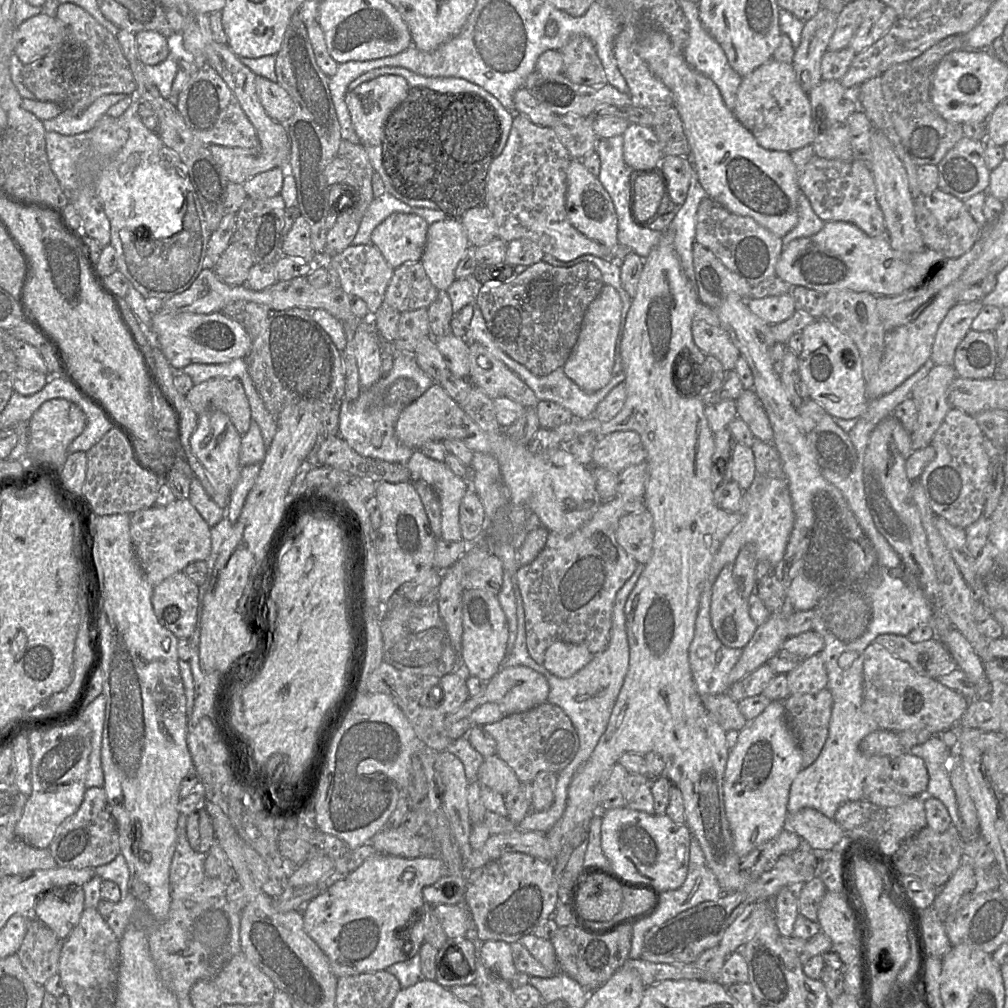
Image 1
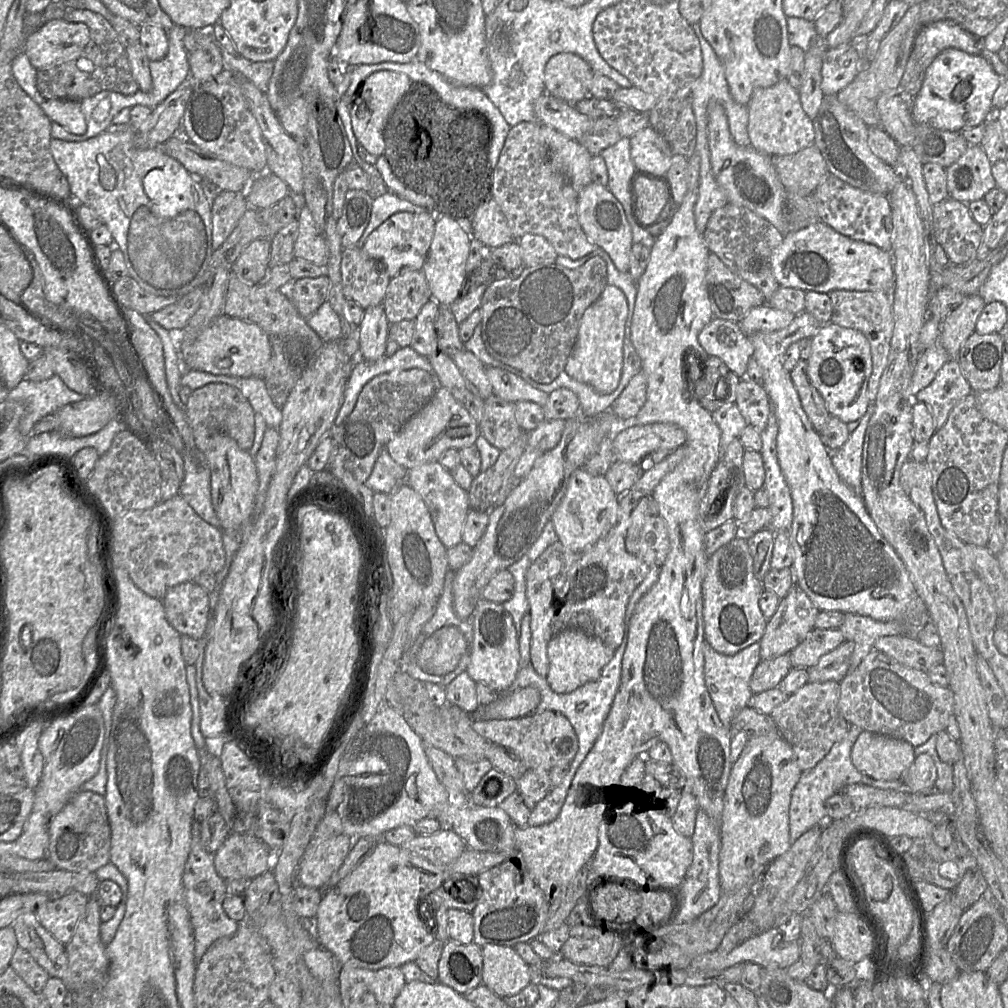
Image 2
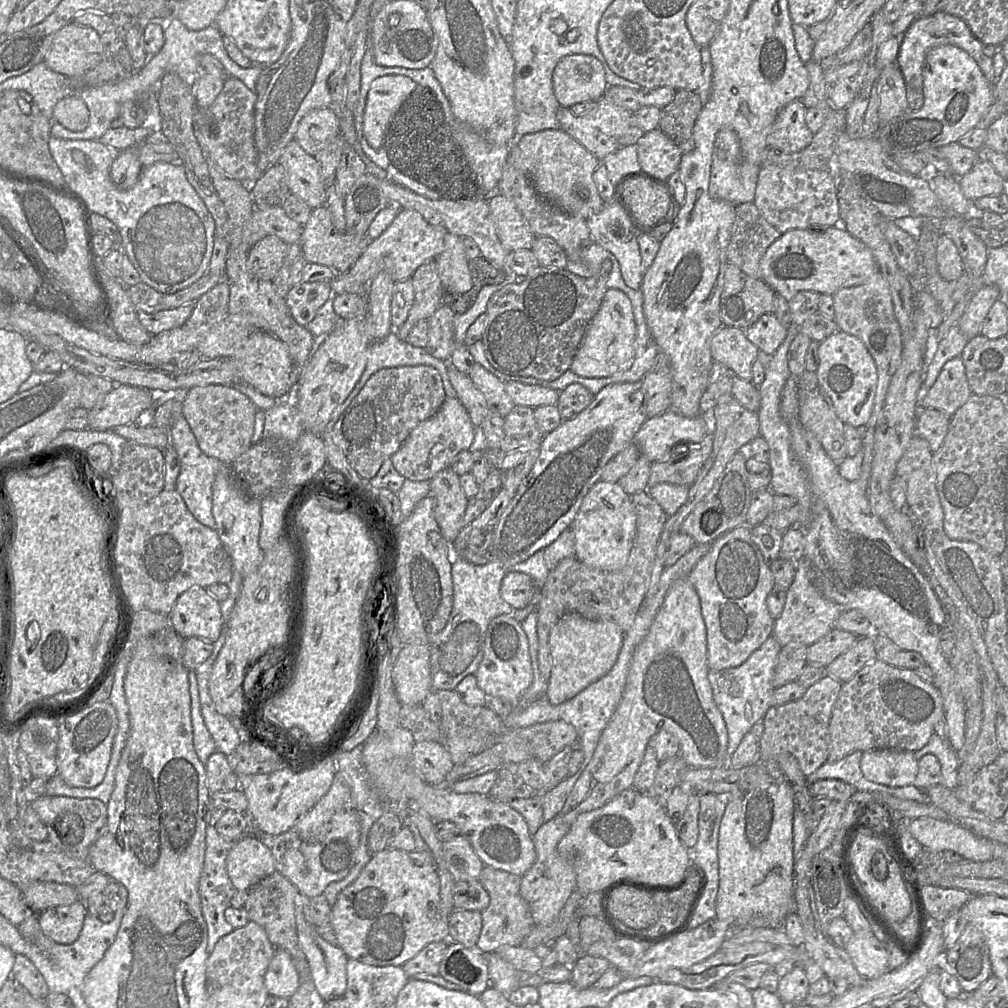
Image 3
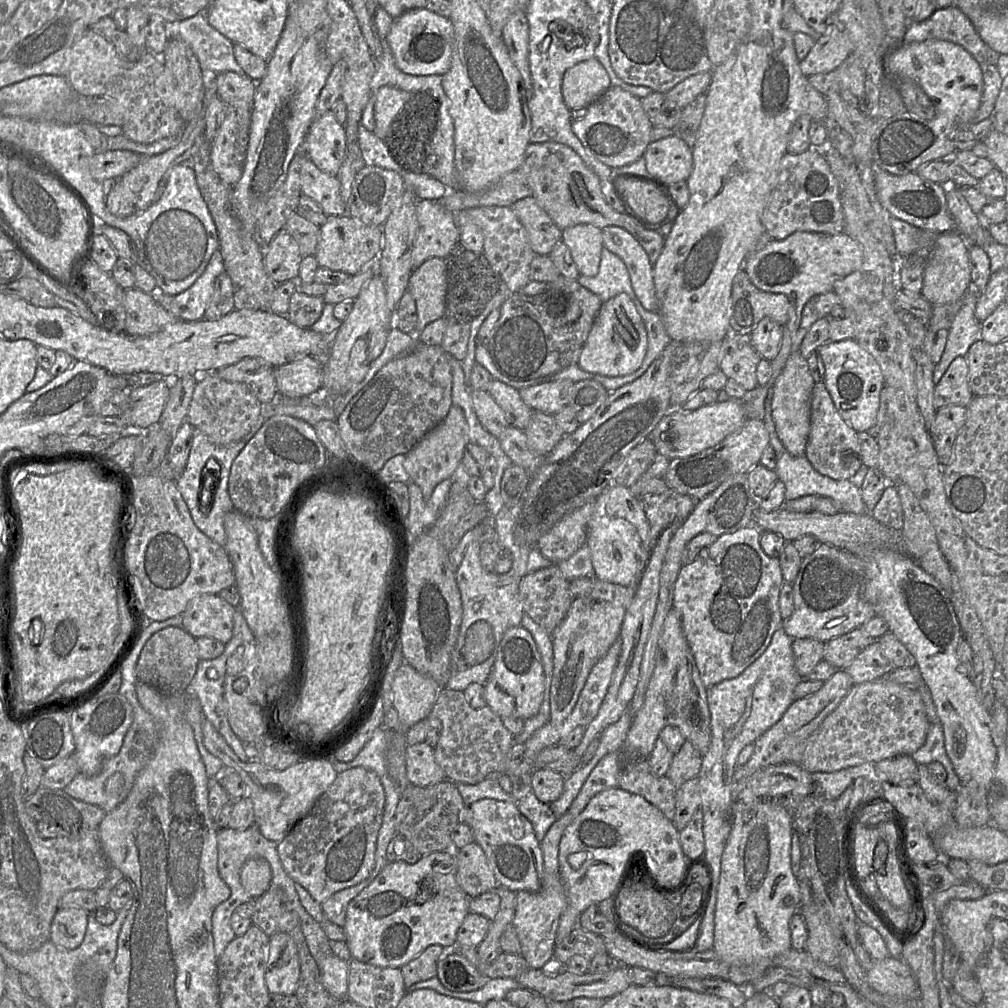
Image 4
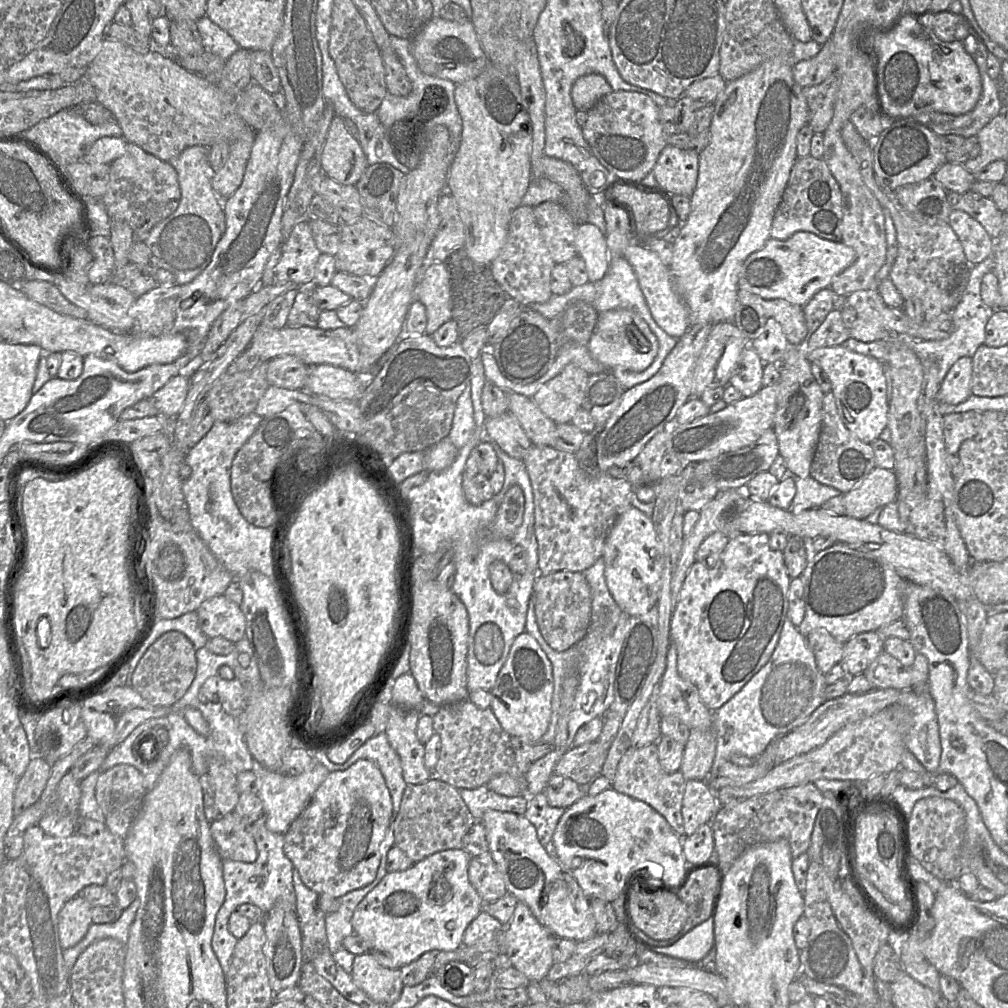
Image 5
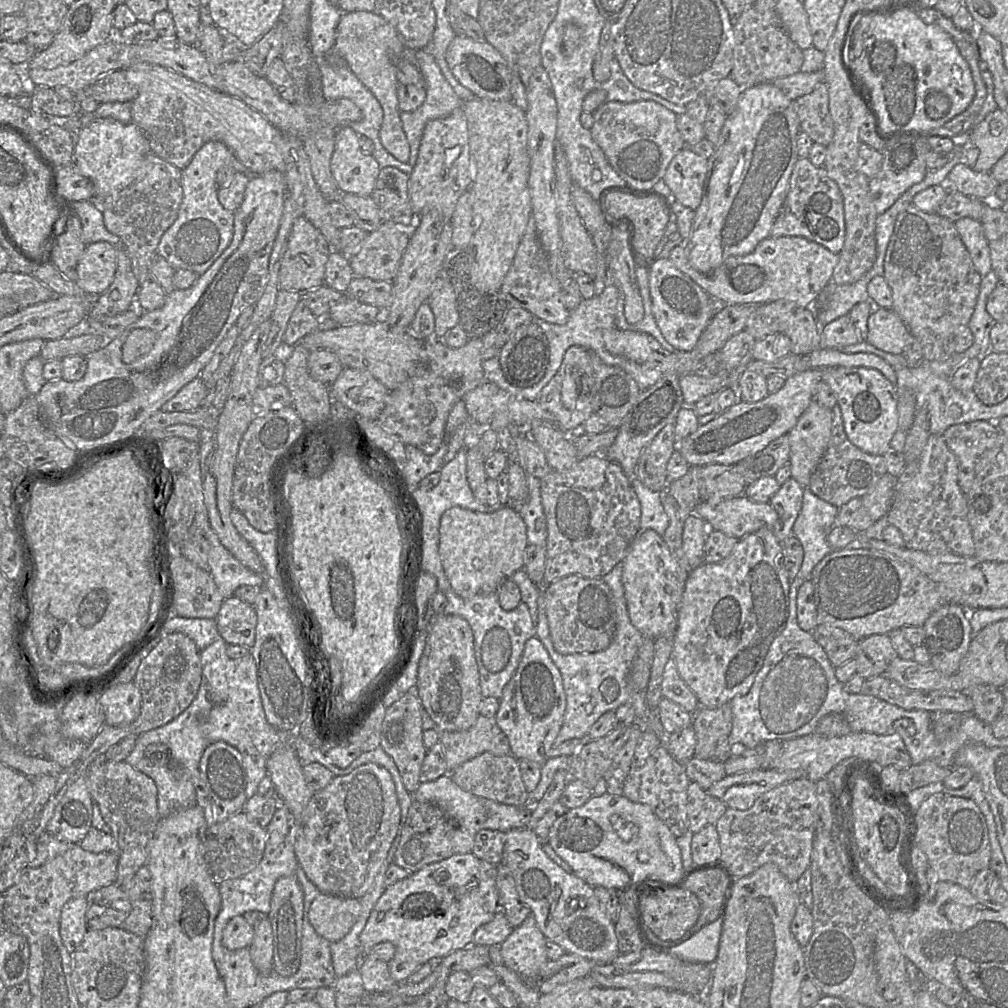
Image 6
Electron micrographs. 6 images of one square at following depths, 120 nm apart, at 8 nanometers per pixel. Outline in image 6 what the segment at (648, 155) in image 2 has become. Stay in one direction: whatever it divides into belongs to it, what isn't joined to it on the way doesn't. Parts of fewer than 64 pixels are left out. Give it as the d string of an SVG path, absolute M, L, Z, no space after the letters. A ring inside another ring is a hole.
M687 147L678 151L663 177L672 193L672 200L695 211L702 200L707 171L707 158Z

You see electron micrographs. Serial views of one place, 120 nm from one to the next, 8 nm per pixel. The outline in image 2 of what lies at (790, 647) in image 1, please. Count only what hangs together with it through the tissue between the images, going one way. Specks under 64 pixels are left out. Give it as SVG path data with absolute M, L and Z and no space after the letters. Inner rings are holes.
M814 628L790 653L792 668L808 669L816 665L826 653L836 649L845 641L839 629Z

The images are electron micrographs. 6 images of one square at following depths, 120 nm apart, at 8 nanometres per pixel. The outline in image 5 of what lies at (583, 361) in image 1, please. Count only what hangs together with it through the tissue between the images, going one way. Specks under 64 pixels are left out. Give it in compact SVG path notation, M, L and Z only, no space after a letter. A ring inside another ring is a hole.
M615 309L598 314L587 348L592 358L601 364L641 372L654 361L659 343L647 323L639 315L630 310Z

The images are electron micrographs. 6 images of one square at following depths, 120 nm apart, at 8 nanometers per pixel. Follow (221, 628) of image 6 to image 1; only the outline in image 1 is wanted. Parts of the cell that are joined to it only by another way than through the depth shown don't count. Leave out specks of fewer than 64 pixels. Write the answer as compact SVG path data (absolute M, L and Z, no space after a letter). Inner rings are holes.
M179 571L153 586L151 602L159 623L178 639L188 639L197 625L198 597L199 586Z

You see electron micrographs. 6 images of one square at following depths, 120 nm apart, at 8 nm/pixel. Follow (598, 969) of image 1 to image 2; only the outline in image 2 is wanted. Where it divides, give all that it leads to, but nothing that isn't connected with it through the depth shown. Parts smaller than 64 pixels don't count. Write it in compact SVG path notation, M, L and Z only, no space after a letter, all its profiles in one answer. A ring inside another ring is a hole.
M575 925L570 927L569 937L560 953L555 955L578 965L608 968L625 942L627 938L603 933L592 925Z

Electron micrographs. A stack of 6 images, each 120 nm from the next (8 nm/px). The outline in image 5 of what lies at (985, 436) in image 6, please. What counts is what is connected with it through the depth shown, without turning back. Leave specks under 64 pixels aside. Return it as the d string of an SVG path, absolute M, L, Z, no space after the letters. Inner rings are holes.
M967 411L943 416L943 434L948 456L948 465L954 479L962 473L962 464L958 456L961 444L973 438L979 431L982 413Z

